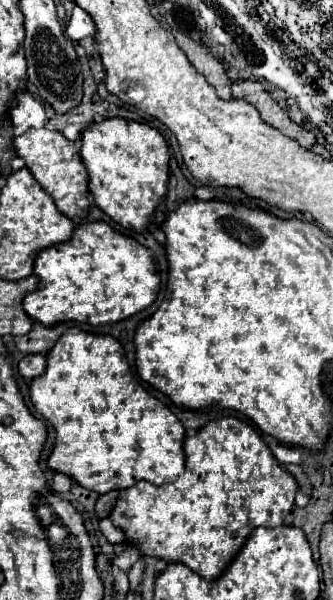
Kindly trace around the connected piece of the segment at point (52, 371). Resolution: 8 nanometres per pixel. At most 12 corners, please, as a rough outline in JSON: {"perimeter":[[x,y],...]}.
{"perimeter":[[110,334],[32,380],[46,464],[104,494],[184,472],[184,426]]}

